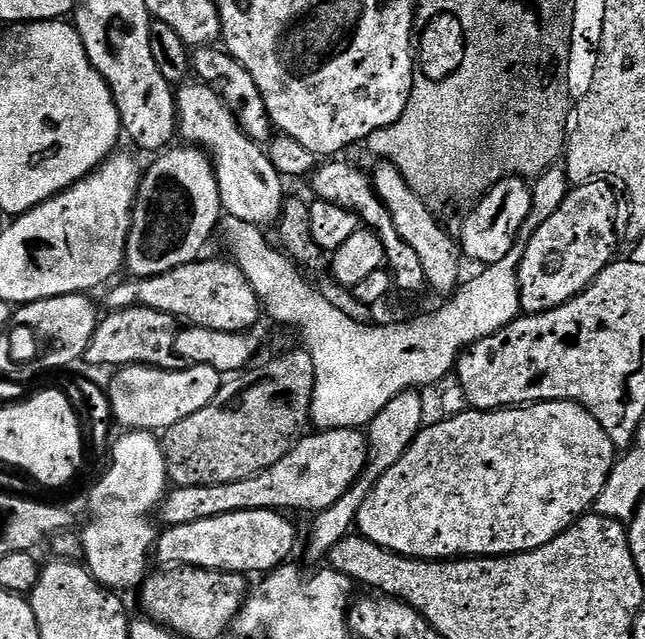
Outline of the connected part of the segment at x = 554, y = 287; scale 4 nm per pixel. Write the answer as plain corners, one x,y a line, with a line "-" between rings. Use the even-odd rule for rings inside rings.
597,178
573,187
562,204
550,216
533,229
526,248
520,257
520,310
524,314
549,312
585,292
617,255
618,246
618,198
607,179

